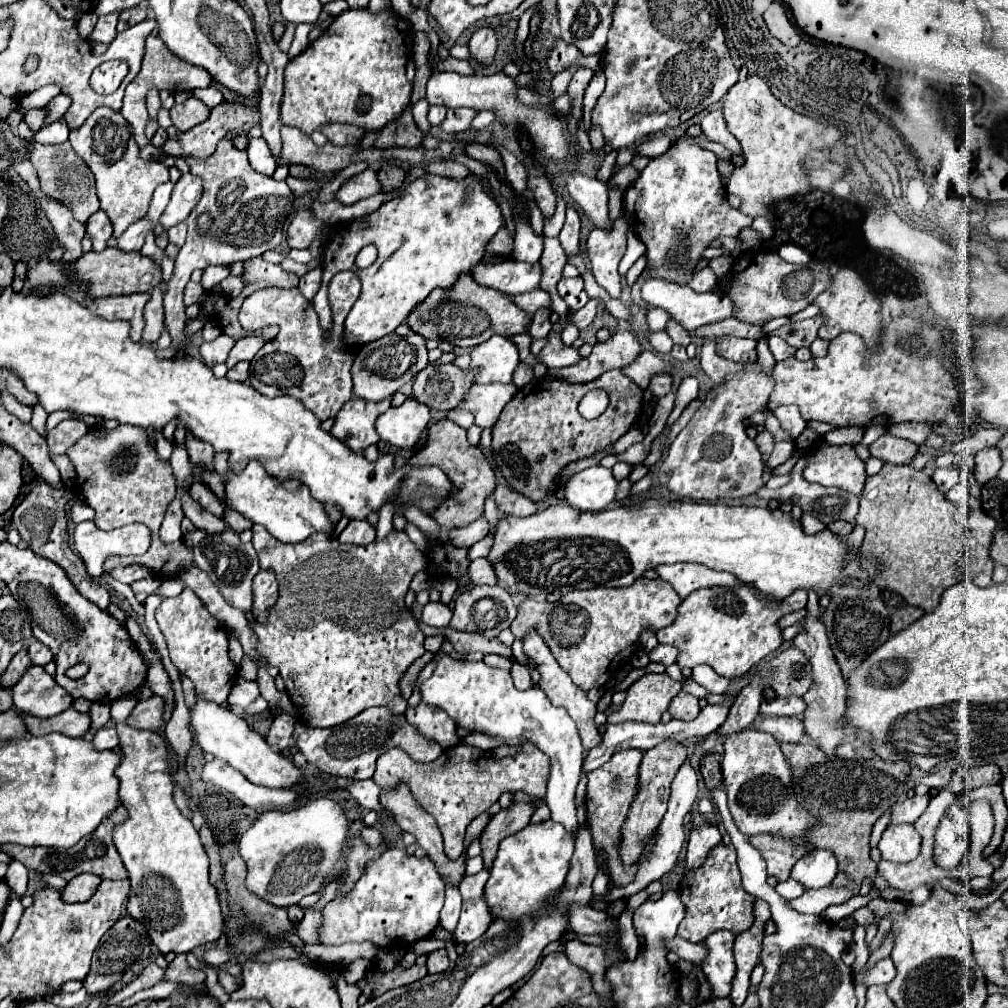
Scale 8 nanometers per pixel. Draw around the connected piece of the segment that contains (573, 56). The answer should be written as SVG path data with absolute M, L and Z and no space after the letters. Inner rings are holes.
M557 39L551 53L549 53L549 59L547 59L547 65L551 69L551 73L559 73L571 65L587 65L593 72L601 71L601 59L602 55L584 56L579 53L579 49L575 49L575 45L569 45L565 43L563 39Z

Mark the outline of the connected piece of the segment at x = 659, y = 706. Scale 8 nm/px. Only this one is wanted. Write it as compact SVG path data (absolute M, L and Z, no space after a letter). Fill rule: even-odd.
M647 673L627 689L625 703L613 713L613 717L607 717L607 723L639 721L655 725L679 691L681 683L667 673Z

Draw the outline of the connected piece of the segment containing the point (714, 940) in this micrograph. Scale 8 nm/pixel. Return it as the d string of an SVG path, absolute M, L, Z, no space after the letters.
M717 931L705 939L709 955L703 963L703 973L711 983L713 997L729 997L731 979L735 975L735 957L733 957L735 933Z

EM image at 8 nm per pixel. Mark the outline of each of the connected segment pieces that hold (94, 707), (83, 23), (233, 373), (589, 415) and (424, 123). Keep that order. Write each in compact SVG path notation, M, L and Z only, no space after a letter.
M93 703L90 708L89 715L91 717L90 729L84 735L87 741L92 741L95 733L110 719L110 706L104 703Z
M89 13L89 15L83 15L79 21L77 21L77 31L79 31L79 37L81 39L87 39L87 35L91 33L93 25L97 21L97 15L95 13Z
M249 361L237 363L227 373L227 379L231 379L231 381L247 381L247 377L249 377Z
M593 389L589 391L581 403L579 403L579 413L585 417L585 419L595 419L597 415L603 413L603 409L607 407L607 393L601 391L601 389Z
M421 99L421 101L417 101L415 105L413 105L413 119L415 119L415 123L421 127L421 131L429 131L429 121L427 121L427 109L429 109L429 103L425 101L425 99Z

